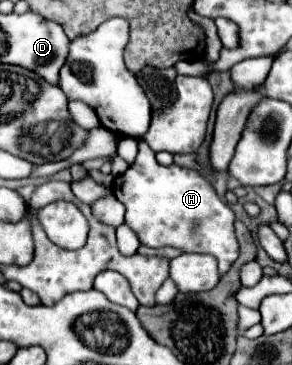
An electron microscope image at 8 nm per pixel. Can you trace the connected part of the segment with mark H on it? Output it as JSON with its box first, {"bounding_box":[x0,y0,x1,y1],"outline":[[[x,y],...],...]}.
{"bounding_box":[112,141,238,275],"outline":[[[140,141],[138,157],[130,169],[114,179],[112,193],[124,203],[126,225],[138,233],[140,243],[148,247],[172,245],[186,253],[210,253],[218,259],[220,275],[224,275],[238,259],[234,211],[198,171],[178,165],[160,165],[146,141]]]}

